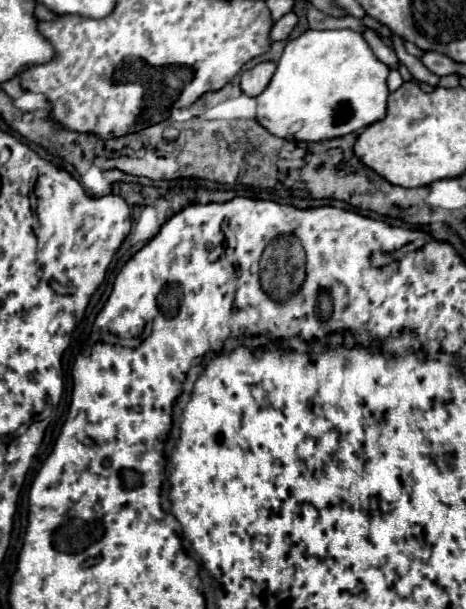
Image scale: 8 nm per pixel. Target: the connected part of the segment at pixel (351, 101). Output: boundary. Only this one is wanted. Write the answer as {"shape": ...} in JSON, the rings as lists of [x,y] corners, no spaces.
{"shape":[[[306,30],[302,36],[290,40],[278,60],[276,74],[268,88],[256,98],[256,120],[274,136],[292,138],[298,142],[320,142],[328,138],[360,132],[362,128],[382,120],[386,116],[388,78],[390,68],[380,62],[360,32],[354,30]]]}

